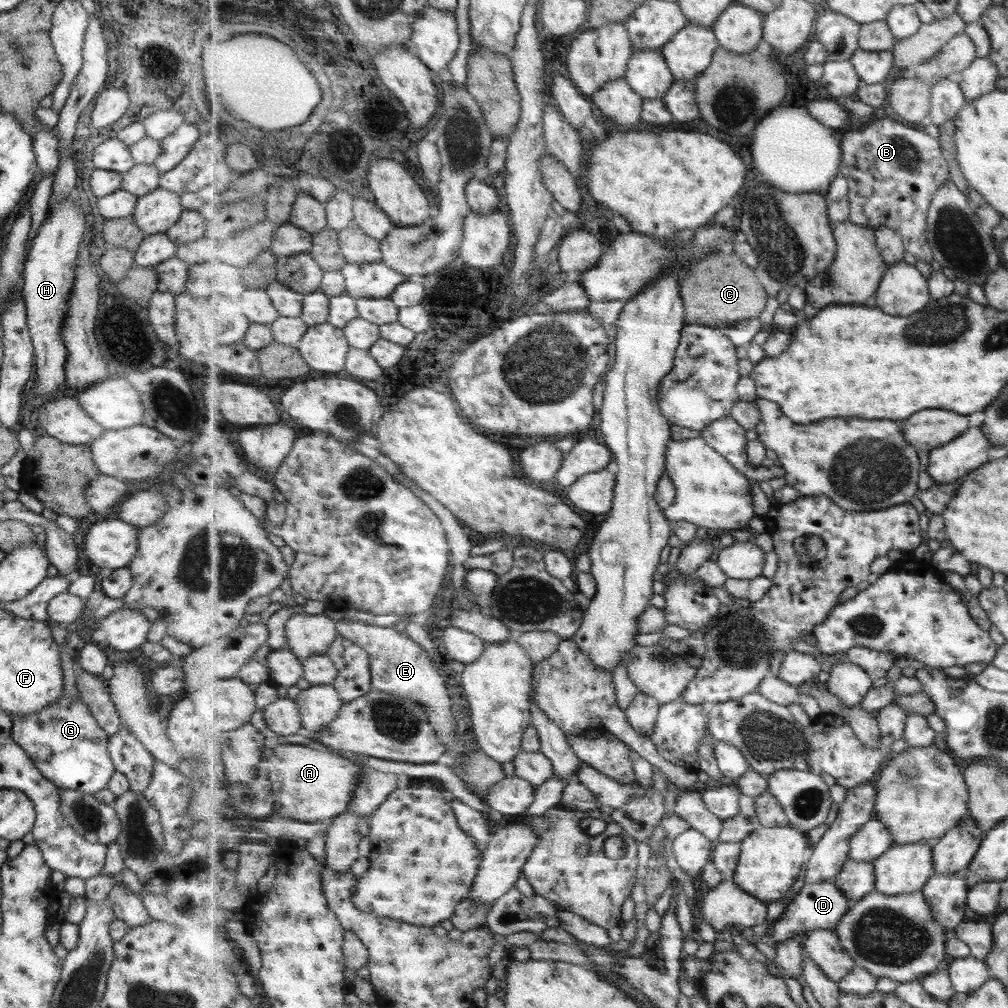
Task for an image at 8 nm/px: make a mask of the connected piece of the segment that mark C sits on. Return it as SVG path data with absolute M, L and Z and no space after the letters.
M736 252L709 253L697 261L690 272L691 276L680 285L687 322L723 329L740 320L758 317L765 310L769 294L755 278L753 268L749 268Z

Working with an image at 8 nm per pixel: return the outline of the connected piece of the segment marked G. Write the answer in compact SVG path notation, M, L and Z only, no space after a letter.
M62 695L37 714L13 718L10 737L26 752L36 769L62 790L95 794L103 789L114 768L107 753L108 734L97 726L80 698L71 701Z

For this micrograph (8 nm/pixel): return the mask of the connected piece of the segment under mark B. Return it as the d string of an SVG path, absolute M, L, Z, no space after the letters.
M879 118L869 125L858 125L855 130L840 135L840 139L842 153L839 174L849 183L850 221L875 229L888 226L902 236L906 250L917 260L933 262L934 253L928 242L928 212L935 193L951 178L950 163L943 154L940 139L891 118Z

